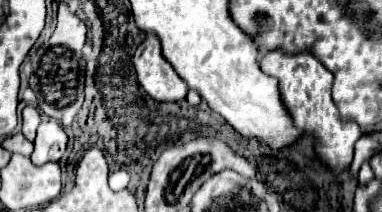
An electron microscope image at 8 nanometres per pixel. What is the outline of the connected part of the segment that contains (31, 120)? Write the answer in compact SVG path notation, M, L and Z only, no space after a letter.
M26 106L26 108L22 110L22 134L24 134L28 140L34 140L36 128L38 128L40 122L42 122L42 120L40 120L40 114L38 114L36 108Z

